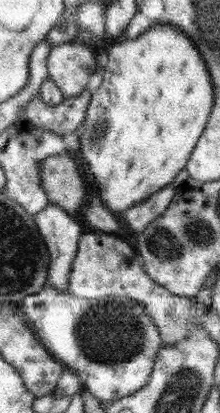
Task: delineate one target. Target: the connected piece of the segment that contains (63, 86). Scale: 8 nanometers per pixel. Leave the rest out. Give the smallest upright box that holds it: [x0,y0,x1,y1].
[47,41,99,98]

